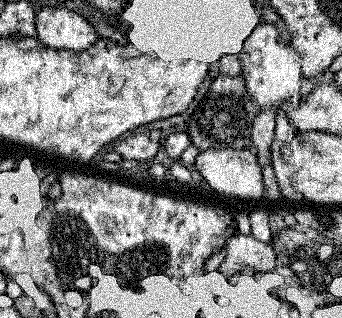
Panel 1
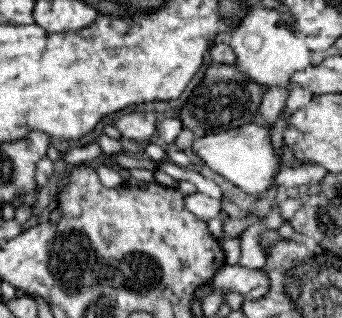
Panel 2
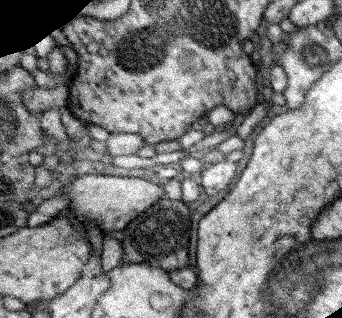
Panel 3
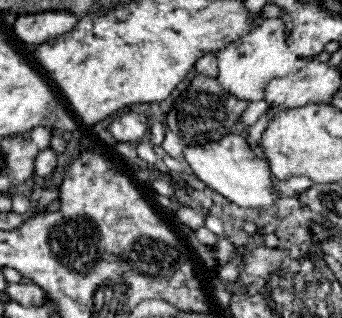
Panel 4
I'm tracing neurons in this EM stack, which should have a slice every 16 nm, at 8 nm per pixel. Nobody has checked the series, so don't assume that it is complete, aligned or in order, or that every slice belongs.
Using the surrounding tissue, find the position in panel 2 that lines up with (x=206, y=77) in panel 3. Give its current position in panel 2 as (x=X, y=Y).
(x=104, y=214)

